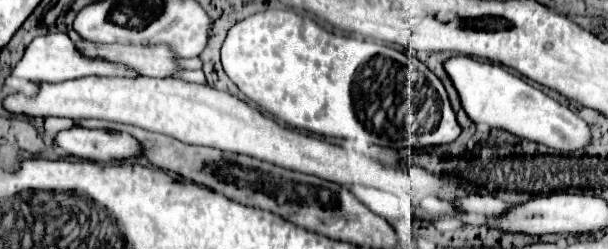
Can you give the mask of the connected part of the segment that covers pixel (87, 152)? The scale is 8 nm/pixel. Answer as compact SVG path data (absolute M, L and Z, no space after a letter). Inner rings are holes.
M72 128L58 132L54 136L54 142L58 148L62 148L64 154L92 162L126 160L142 154L140 142L126 132Z

